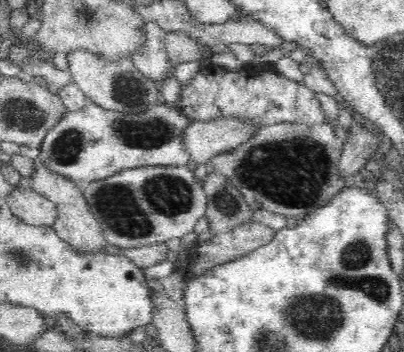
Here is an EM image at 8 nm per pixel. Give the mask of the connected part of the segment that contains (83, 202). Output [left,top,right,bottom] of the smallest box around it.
[31,159,108,255]

